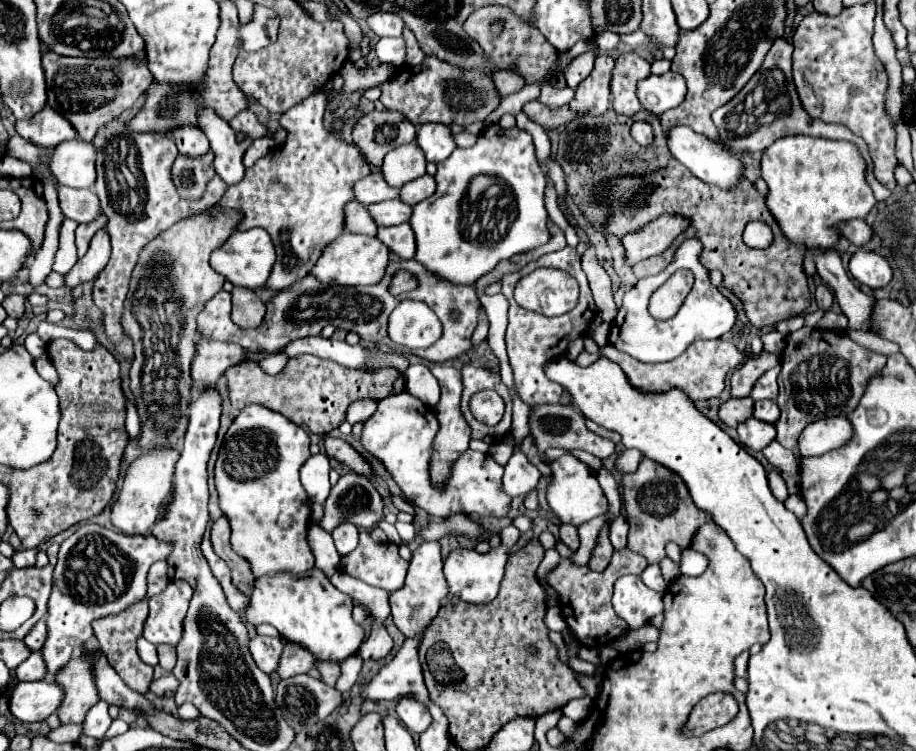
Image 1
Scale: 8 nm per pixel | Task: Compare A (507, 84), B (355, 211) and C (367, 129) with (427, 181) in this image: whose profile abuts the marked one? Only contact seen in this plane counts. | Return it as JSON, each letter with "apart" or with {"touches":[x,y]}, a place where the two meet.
{"A":"apart","B":"apart","C":"apart"}

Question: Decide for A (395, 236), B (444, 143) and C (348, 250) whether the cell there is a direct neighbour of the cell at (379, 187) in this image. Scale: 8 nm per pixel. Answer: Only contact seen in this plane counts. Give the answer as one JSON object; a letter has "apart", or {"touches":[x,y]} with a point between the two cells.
{"A":"apart","B":"apart","C":"apart"}

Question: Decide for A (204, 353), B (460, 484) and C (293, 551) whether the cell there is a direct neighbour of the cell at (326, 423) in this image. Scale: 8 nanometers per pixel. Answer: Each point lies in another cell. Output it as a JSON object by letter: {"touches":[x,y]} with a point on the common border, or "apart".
{"A":{"touches":[233,365]},"B":{"touches":[391,395]},"C":{"touches":[276,412]}}

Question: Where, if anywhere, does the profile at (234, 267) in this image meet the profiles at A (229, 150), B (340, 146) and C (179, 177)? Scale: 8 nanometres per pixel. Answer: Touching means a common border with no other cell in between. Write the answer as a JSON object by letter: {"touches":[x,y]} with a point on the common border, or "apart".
{"A":"apart","B":{"touches":[271,240]},"C":"apart"}

